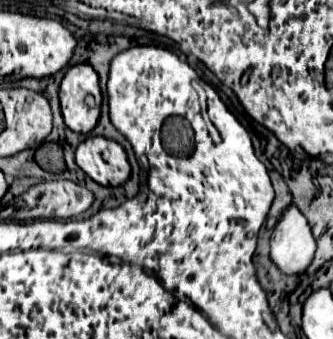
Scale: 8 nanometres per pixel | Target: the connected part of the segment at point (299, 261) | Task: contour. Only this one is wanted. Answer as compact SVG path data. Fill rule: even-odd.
M290 204L280 214L270 238L270 258L282 272L302 272L310 264L316 240L310 232L310 224L304 214Z

